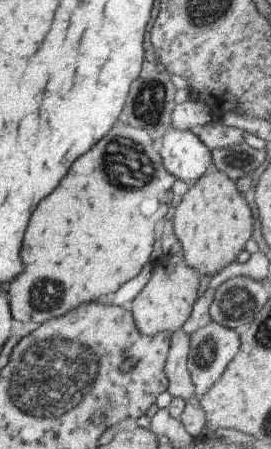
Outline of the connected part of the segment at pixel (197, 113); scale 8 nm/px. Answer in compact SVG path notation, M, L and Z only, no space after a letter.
M201 100L185 101L175 105L169 117L172 129L181 131L196 130L213 121L209 107L206 107Z

